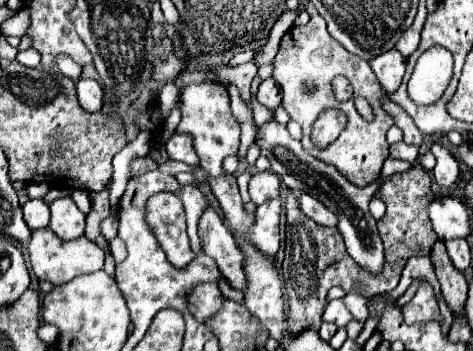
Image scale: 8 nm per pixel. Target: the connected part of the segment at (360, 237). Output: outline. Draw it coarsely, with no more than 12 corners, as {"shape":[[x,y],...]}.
{"shape":[[274,120],[258,144],[288,188],[336,212],[348,254],[380,272],[384,248],[368,202],[356,188]]}

